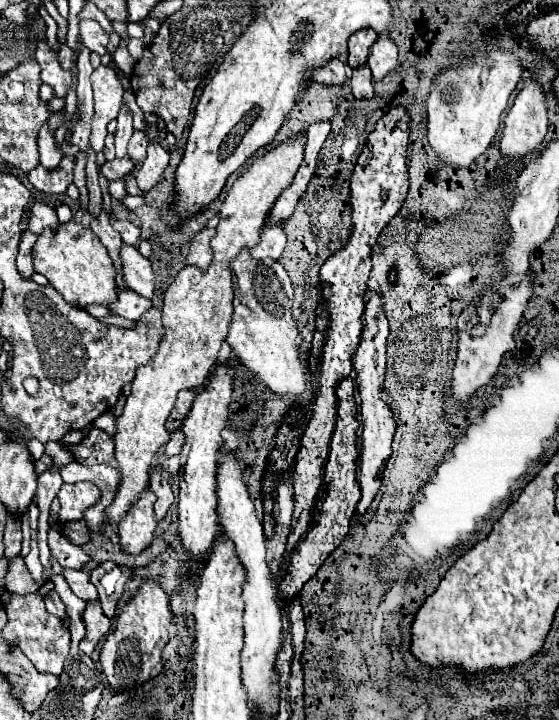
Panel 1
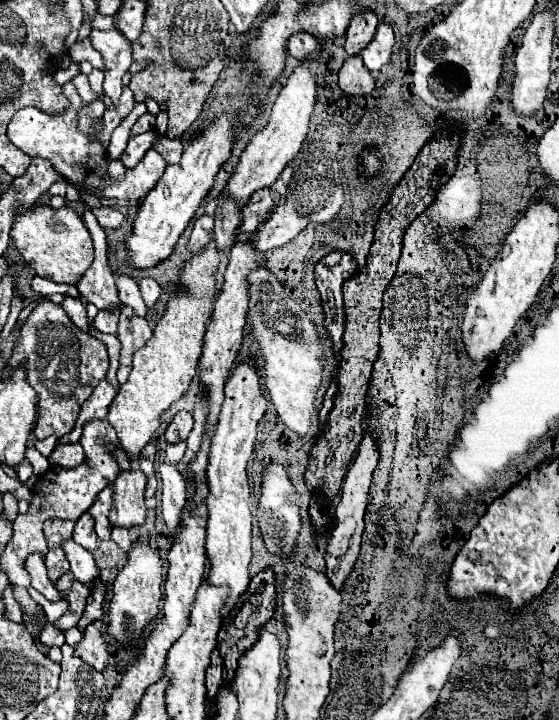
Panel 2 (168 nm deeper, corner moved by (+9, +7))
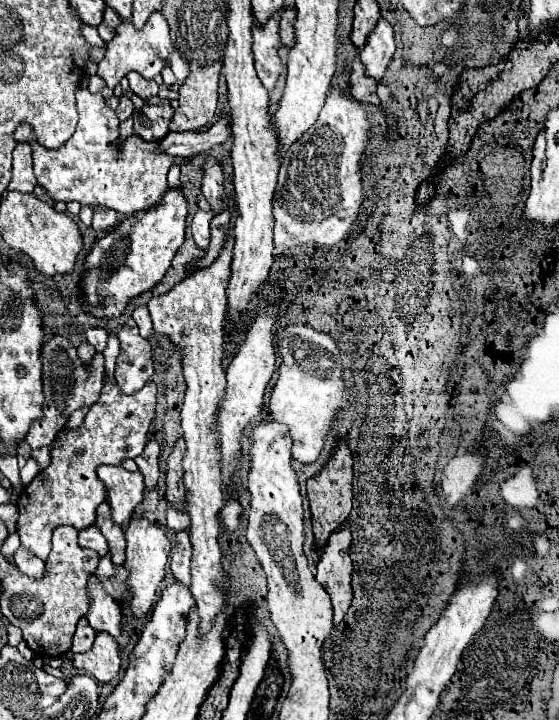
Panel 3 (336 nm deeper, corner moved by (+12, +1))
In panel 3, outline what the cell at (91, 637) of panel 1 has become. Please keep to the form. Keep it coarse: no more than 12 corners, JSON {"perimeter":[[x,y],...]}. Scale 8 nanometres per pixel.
{"perimeter":[[98,632],[92,648],[74,654],[76,670],[110,682],[120,672],[118,644]]}

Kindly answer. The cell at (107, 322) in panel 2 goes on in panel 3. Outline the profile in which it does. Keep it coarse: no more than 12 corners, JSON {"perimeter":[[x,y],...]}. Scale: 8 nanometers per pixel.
{"perimeter":[[86,328],[86,340],[96,348],[106,348],[104,328]]}

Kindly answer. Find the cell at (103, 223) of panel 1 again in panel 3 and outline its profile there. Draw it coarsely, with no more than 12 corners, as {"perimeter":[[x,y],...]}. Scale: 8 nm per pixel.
{"perimeter":[[138,306],[132,312],[140,328],[140,336],[150,338],[154,334],[148,310]]}

